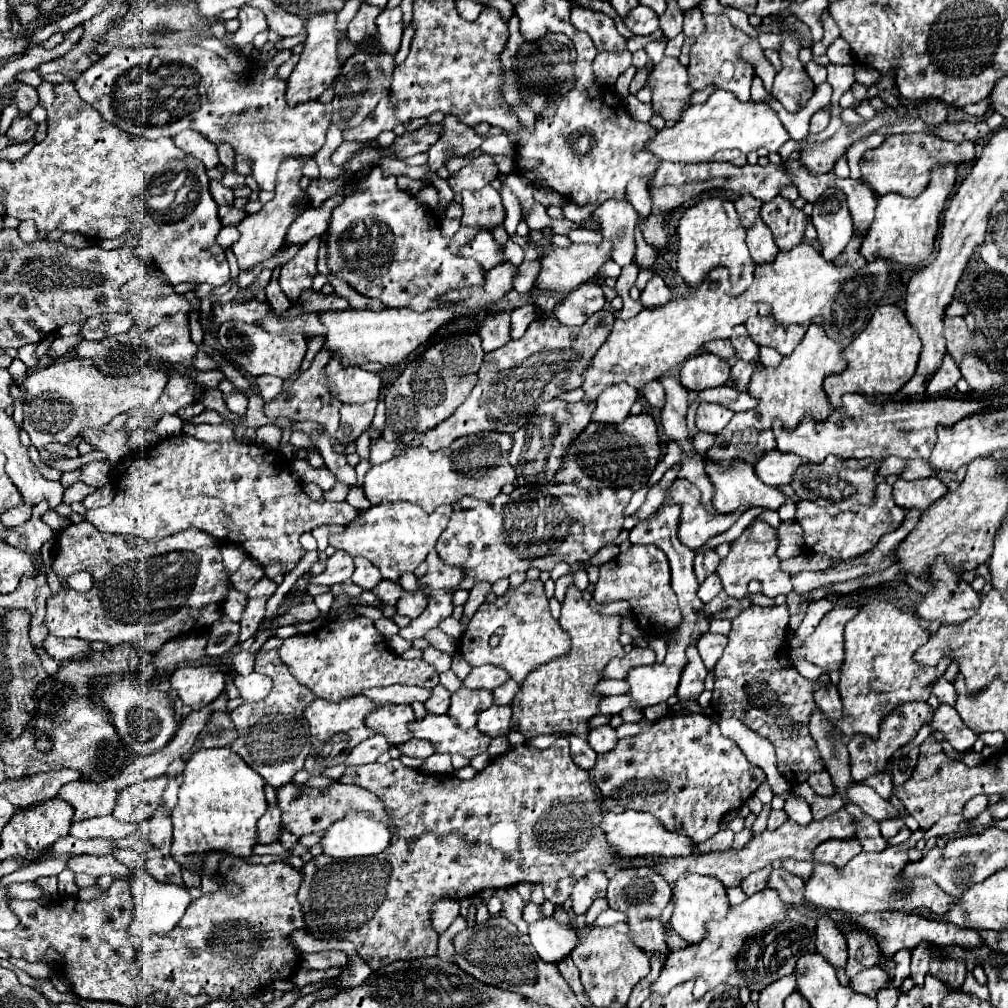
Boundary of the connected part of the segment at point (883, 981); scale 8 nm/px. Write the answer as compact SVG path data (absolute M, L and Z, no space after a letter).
M873 965L869 969L863 969L857 977L851 979L851 989L861 993L861 995L867 995L867 997L875 997L877 991L885 989L889 985L889 975L879 967L879 965Z

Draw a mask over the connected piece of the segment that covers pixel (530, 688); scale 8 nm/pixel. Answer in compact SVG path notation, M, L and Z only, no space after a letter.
M575 585L569 587L565 601L561 603L561 629L571 637L571 653L541 669L535 669L523 681L519 693L515 695L511 729L523 733L527 739L537 735L577 735L587 741L589 719L599 713L599 701L603 699L595 693L595 685L603 679L603 669L613 657L623 657L625 651L619 645L619 617L617 615L597 615L591 611L589 603L583 599Z

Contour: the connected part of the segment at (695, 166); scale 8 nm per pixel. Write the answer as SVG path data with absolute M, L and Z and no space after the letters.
M703 161L703 163L661 163L657 171L651 177L649 191L651 191L651 215L645 219L639 219L641 233L647 245L663 251L667 247L667 233L665 229L665 217L679 207L683 207L687 201L699 197L703 191L709 189L725 189L733 191L737 195L753 195L759 201L771 201L783 185L791 185L791 177L785 173L783 163L781 165L745 165L735 167L731 163L717 163L717 161Z

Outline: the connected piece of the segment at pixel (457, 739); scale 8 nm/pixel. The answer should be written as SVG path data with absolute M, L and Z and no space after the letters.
M427 713L425 719L413 721L409 729L417 739L431 741L435 751L449 753L449 755L459 753L467 759L473 759L477 753L487 751L491 743L489 735L483 735L481 731L477 731L477 727L467 729L467 731L457 729L457 723L449 719L447 715Z

